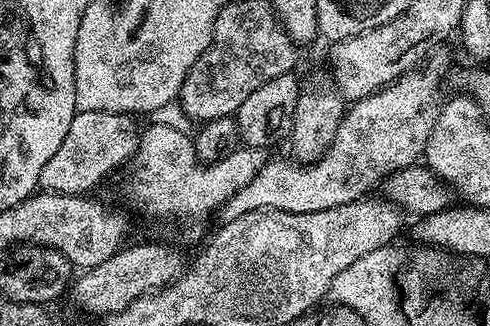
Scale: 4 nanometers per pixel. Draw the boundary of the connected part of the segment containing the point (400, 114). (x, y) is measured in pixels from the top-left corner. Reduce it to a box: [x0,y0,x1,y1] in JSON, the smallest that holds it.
[220,52,446,222]

